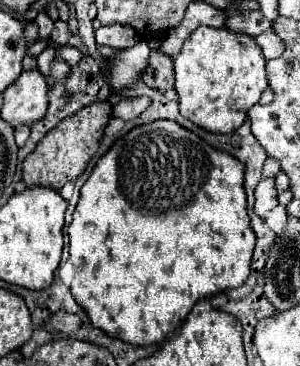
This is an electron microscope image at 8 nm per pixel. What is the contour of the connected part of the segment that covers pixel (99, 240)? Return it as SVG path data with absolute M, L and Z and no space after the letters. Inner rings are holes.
M158 120L154 124L144 124L138 128L132 128L128 134L118 138L114 146L98 160L94 166L90 178L84 182L80 190L80 200L74 210L74 220L68 226L70 236L70 262L76 268L74 280L72 280L72 296L78 302L78 306L84 308L90 322L106 332L112 338L124 340L132 346L150 346L164 342L172 332L176 332L186 316L190 314L192 306L202 300L210 298L214 294L226 292L230 288L238 288L246 282L250 276L250 260L256 236L250 228L250 218L246 212L246 192L244 192L244 164L232 156L226 156L224 152L218 152L216 148L208 146L202 138L198 138L194 132L182 128L180 124L174 124L170 120ZM174 148L178 152L180 162L174 162Z

